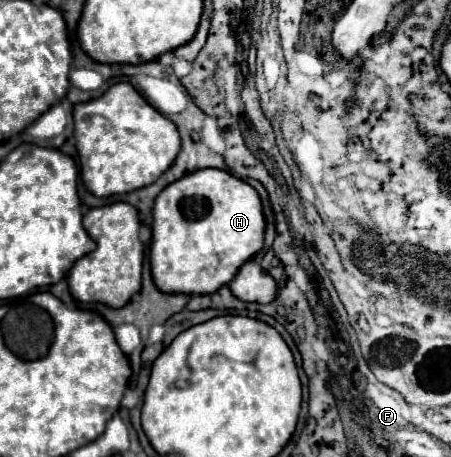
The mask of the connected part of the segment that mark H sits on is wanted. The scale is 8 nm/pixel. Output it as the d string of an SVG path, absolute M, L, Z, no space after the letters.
M204 168L182 176L180 180L168 184L154 204L154 224L152 224L152 246L150 246L150 266L152 278L162 292L176 294L210 294L220 286L228 284L238 268L250 260L264 244L264 214L258 192L244 180L232 176L226 170Z

